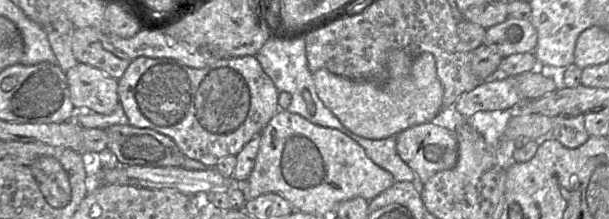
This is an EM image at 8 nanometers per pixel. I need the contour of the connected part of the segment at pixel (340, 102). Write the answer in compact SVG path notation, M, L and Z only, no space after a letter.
M394 50L387 62L387 81L381 84L351 80L333 74L327 69L314 72L313 80L317 94L325 107L348 130L367 139L389 138L410 127L431 122L442 109L444 90L437 76L434 56L429 52L411 54L404 50Z

